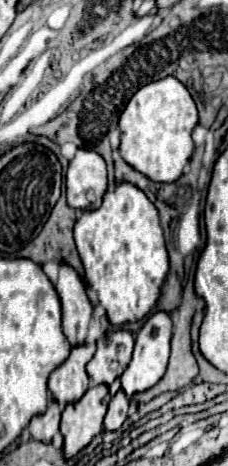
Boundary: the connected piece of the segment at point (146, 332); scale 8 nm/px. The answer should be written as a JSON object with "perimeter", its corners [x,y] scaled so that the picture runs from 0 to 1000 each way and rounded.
{"perimeter":[[[684,667],[632,689],[623,706],[596,715],[596,745],[561,779],[561,792],[526,809],[535,835],[553,839],[561,852],[579,852],[605,839],[658,835],[658,826],[684,826],[711,813],[711,800],[728,796],[746,770],[746,727],[754,727],[754,680],[737,667]]]}

